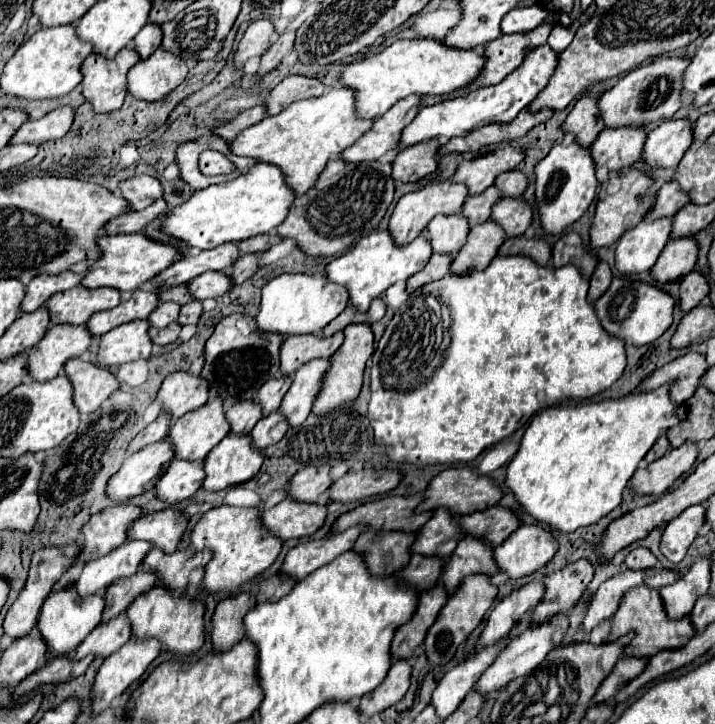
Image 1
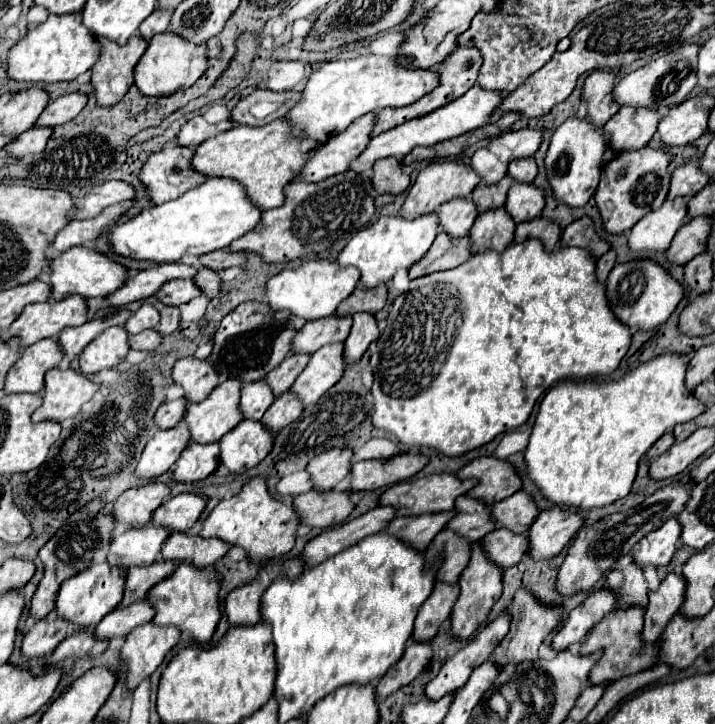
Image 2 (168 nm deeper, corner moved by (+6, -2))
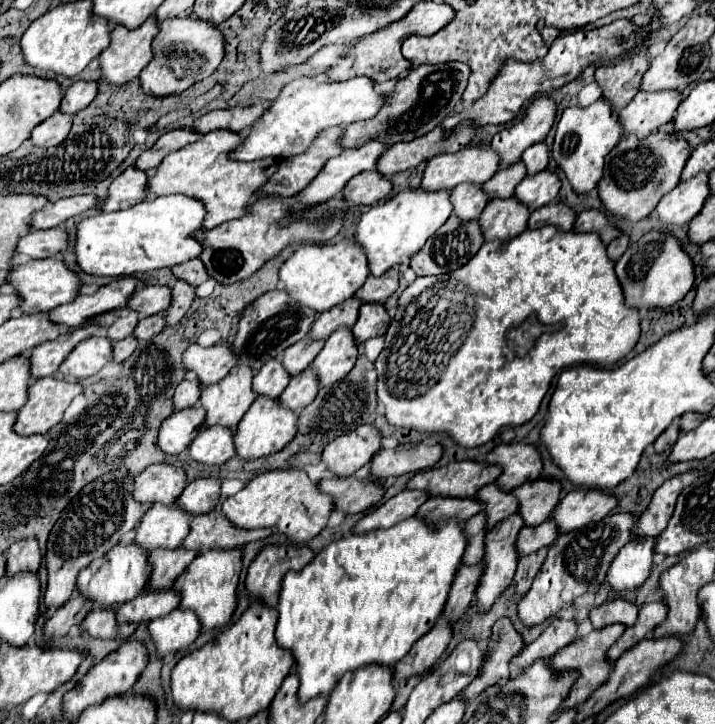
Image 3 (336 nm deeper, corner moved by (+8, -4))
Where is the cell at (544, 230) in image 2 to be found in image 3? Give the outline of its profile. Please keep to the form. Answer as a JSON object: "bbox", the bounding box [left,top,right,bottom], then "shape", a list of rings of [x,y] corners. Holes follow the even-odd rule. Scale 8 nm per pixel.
{"bbox":[528,201,576,231],"shape":[[[554,201],[550,205],[544,205],[544,207],[538,207],[536,211],[532,211],[528,229],[538,229],[544,225],[558,225],[562,231],[570,231],[574,221],[576,221],[576,213],[568,205]]]}

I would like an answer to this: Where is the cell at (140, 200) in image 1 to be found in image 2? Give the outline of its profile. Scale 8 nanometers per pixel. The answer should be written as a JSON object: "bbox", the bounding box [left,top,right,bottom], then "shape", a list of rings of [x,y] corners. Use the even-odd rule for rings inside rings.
{"bbox":[72,181,136,219],"shape":[[[106,181],[100,187],[94,187],[86,197],[76,199],[76,213],[72,213],[74,219],[88,219],[100,215],[106,207],[134,199],[136,189],[126,181]]]}

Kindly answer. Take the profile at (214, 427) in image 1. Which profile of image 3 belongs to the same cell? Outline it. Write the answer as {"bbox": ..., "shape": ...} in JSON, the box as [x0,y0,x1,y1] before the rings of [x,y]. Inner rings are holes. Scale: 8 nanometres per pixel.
{"bbox":[198,363,258,429],"shape":[[[240,363],[222,381],[204,387],[202,399],[198,401],[198,405],[206,409],[204,427],[222,425],[234,429],[238,425],[258,397],[252,389],[252,377],[252,367]]]}

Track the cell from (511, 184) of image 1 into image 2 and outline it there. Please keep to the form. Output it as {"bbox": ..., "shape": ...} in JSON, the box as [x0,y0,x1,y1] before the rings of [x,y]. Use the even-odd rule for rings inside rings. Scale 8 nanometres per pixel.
{"bbox":[508,157,538,183],"shape":[[[532,157],[518,159],[518,161],[512,161],[508,165],[508,177],[512,177],[518,183],[532,183],[536,173],[538,173],[538,167],[536,167]]]}

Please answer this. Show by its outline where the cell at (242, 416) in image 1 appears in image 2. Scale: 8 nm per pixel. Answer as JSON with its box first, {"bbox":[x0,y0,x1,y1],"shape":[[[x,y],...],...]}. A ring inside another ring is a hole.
{"bbox":[240,381,274,421],"shape":[[[256,381],[252,385],[242,385],[242,399],[240,399],[240,413],[244,419],[260,421],[264,411],[272,405],[274,395],[264,381]]]}

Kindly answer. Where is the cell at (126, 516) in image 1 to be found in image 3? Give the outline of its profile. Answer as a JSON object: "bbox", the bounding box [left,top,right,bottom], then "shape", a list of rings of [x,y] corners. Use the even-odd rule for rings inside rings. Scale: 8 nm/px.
{"bbox":[134,463,186,503],"shape":[[[152,463],[134,483],[134,499],[140,503],[174,503],[186,487],[186,473],[168,463]]]}

